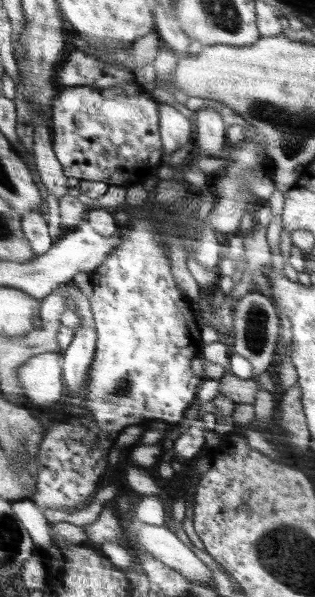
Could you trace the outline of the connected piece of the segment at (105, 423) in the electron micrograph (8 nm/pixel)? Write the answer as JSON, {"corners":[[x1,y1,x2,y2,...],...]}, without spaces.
{"corners":[[134,218,139,219,139,221,131,221,131,224,127,226,123,226,120,228,121,236,120,236,120,244,117,248,112,249,112,252,107,256,107,259,103,261,103,263,97,267,97,269,94,269,92,272,88,272,89,275,89,281,91,281,91,285,93,285,93,294,89,296,88,300,92,309,92,314,94,317,94,325,96,327,96,350,94,353,93,361,90,365,90,370,88,371,88,382,86,383,86,398,82,401,82,403,77,403,80,405,81,409,83,409,83,413,79,415,73,415,73,418,69,418,68,420,65,420,65,422,59,422,54,424,51,428,47,429,47,433,45,435,45,439,43,439,43,442,41,443,41,447,37,453,37,463,35,463,36,467,36,487,37,487,37,493,35,493,35,498,32,500,32,502,39,508,39,510,47,510,47,509,53,509,53,510,61,510,62,512,75,512,76,507,80,503,89,503,91,501,92,495,96,493,96,490,98,489,98,484,101,482,101,478,103,477,105,470,107,469,108,464,108,458,103,457,103,451,101,449,105,449,105,445,99,445,99,443,105,443,105,441,111,441,112,444,115,443,115,439,117,439,117,435,123,431,123,427,129,427,130,425,137,425,137,423,143,424,143,421,147,421,147,419,161,419,161,421,167,421,167,423,171,424,179,424,182,419,183,415,185,415,185,411,187,411,187,407,193,403,193,399,196,397,195,391,197,391,197,385,201,383,202,379,197,379,193,373,191,373,191,359,193,357,197,357,199,353,201,353,201,347,203,347,203,341,201,341,201,333,197,333,199,331,199,325,197,325,197,319,195,319,195,315,193,315,193,309,191,309,191,305,189,305,189,301,183,297,183,293,177,289,177,285,175,285,175,281,173,281,173,275,171,275,171,265,169,265,170,261,165,252,163,251,163,248,159,246,159,235,165,234,165,229,159,230,157,227,149,223,148,221,141,221,140,218]]}

